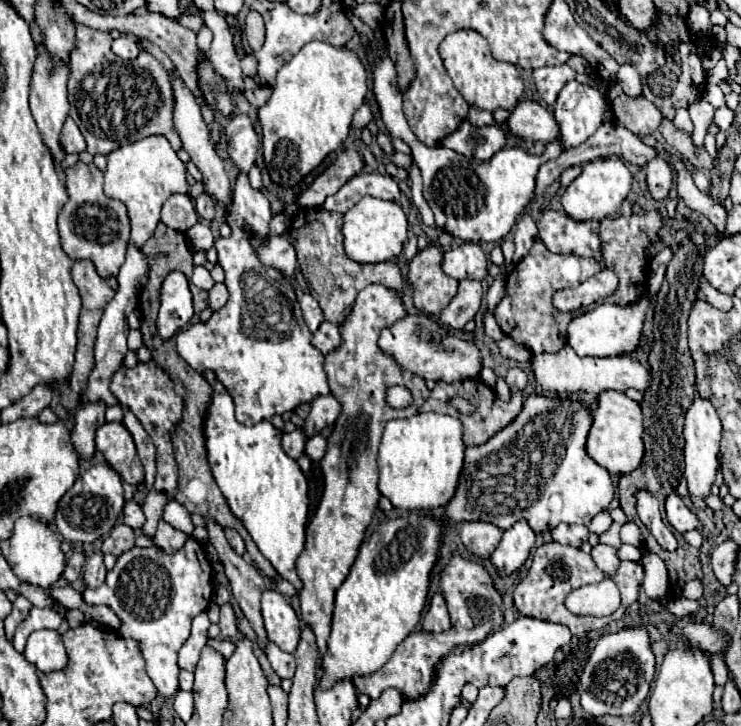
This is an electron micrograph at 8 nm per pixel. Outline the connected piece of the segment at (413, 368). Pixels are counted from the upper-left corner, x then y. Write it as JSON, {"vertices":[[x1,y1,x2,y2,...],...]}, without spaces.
{"vertices":[[417,313,417,315,407,315,405,319,397,321,393,329,383,329,379,337,379,345,385,353,393,355,395,361,403,367,409,369,415,375,421,375,423,379,433,379,433,381,463,381,465,377,477,377,481,371,481,355,479,349,463,339,457,339,449,335,445,327,439,327,435,319,429,315]]}

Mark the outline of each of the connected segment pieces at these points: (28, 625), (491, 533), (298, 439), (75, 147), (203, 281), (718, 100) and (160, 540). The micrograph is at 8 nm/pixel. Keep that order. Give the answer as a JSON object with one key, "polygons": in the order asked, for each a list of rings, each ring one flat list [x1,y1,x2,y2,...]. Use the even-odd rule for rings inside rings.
{"polygons":[[[59,605,59,607,33,607,29,611,29,617,25,621,21,621,21,625,17,627,15,635,12,639,13,647,20,653,23,653,27,641,27,637,37,631,37,629,57,629,61,625,61,621,65,619,67,607]],[[467,521,463,523,461,533,459,533,465,549,479,559,491,557,491,553,497,549,501,541,501,535,503,535,501,529,483,521]],[[295,429,291,433,285,433,281,439,283,451,291,457,291,459,299,459,301,453,305,451,305,435,301,429]],[[71,117,65,119,63,131,61,131,61,135,59,135,59,145,61,145,61,149,63,149,65,155,85,151,85,139,83,139,79,127,73,123]],[[195,267,193,277,191,277,191,283,197,285,199,289,205,289,205,291,209,291,215,285,215,281,211,279,211,275,209,275,209,271,205,267]],[[707,85,705,93,703,93,703,99,707,103,711,103,715,109,725,107,725,97,723,97,723,91,719,89,719,85]],[[163,519,159,521,159,527,157,527,157,533,153,537,153,547,165,551,165,553,175,553,179,551,185,541,189,539,187,533,179,531,179,529,173,529,171,525,167,525]]]}

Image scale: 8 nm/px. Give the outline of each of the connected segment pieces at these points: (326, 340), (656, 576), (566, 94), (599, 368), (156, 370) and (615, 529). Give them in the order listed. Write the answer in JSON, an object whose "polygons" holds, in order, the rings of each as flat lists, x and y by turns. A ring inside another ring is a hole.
{"polygons":[[[323,321,323,323,319,325,319,329,317,329,317,333,313,335,311,343,313,343,323,355,331,353,333,349,337,349,337,347,341,345,339,327,333,325,333,323,329,323,329,321]],[[645,551,641,557,641,565,645,569,645,581,643,581,643,589,651,599,658,600,663,605,667,601,669,593,669,583,667,583,667,567,661,561,661,557,657,557,651,551]],[[569,81,559,91,553,107,553,115,561,127,561,143,567,149,585,143,601,127,605,107,607,99,593,87]],[[565,345,557,353,533,355,531,365,535,369,535,377,541,383,541,387,547,391,557,391,557,393,577,393,577,391,603,393,609,389,627,391,631,387,645,393,651,387,649,371,639,361,633,361,631,357,603,357,603,359,579,357,569,345]],[[151,359,149,363,137,363,135,367,121,365,113,379,111,379,111,393,117,397,121,405,127,405,133,415,141,421,143,429,149,433,157,447,157,477,155,477,155,491,167,493,169,499,175,499,177,495,177,463,175,463,175,451,171,443,171,433,181,423,183,417,183,401,175,393,171,377]],[[613,523,613,525,611,525,611,529,599,537,599,539,601,539,601,543,611,545,611,547,615,547,615,549,617,549,617,547,621,545,621,539,619,539,619,527,621,527,621,525]]]}

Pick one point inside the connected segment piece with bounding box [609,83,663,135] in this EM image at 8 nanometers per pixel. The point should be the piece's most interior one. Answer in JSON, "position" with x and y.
{"position":[638,114]}

